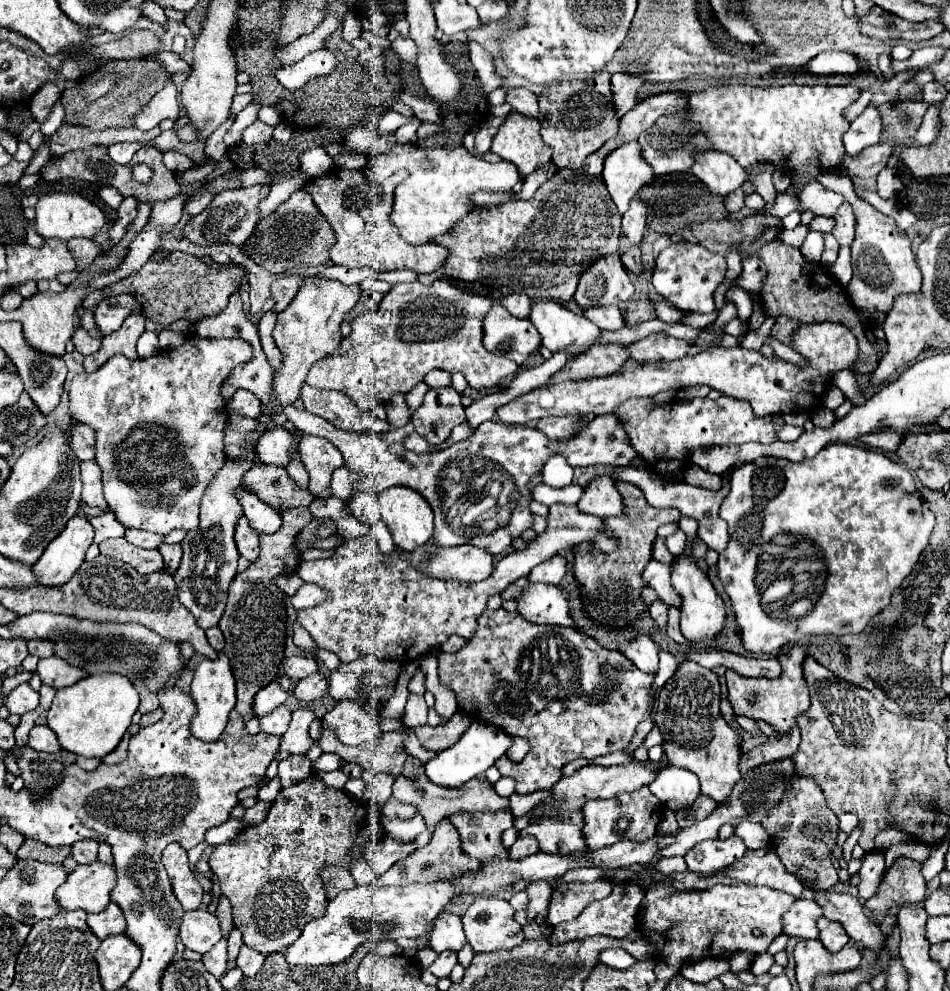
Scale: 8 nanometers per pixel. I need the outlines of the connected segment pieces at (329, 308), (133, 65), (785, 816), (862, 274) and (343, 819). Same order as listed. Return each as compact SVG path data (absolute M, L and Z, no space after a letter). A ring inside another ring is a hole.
M312 276L304 280L294 300L288 304L284 312L276 316L276 328L272 330L274 342L282 352L282 368L272 378L272 390L274 400L270 404L264 404L262 414L272 418L280 412L282 406L294 404L300 394L300 386L306 380L308 370L316 360L322 356L332 354L338 348L338 342L342 338L340 324L346 312L350 312L360 298L360 286L346 286L338 280L328 280L324 276L318 276L312 282Z
M120 60L120 62L110 62L106 68L106 72L118 72L122 74L120 80L118 80L118 88L114 88L110 94L102 96L98 102L94 104L88 104L78 88L70 88L70 90L64 90L60 102L66 110L66 116L64 116L64 124L74 124L74 126L84 126L92 132L98 132L98 130L104 130L104 128L130 128L134 126L132 120L134 120L134 114L140 112L152 98L158 90L162 90L168 82L174 82L172 80L172 74L166 72L166 68L156 62L156 60Z
M794 778L790 780L790 788L786 788L786 796L770 810L770 816L762 820L762 826L772 838L772 846L790 872L798 870L798 866L806 866L818 872L816 888L830 890L838 884L838 870L832 864L830 848L836 846L838 836L838 818L828 808L820 786L812 778ZM814 854L814 856L808 856Z
M825 172L820 173L816 179L826 189L844 194L846 200L850 202L850 206L854 208L856 234L854 234L854 242L850 244L854 276L852 276L852 284L846 286L854 306L868 314L870 312L888 312L892 308L892 302L896 296L918 292L922 286L922 274L914 262L914 254L912 254L906 232L900 230L892 218L880 214L872 204L858 198L854 192L851 178L845 174Z
M310 774L310 778L298 784L282 788L264 822L248 826L232 842L216 846L208 860L218 878L222 894L232 904L234 926L242 932L244 944L262 954L284 952L298 938L306 922L324 916L326 912L324 908L328 898L322 888L320 870L326 864L338 864L350 870L352 862L364 860L364 852L376 834L384 834L381 812L376 803L365 806L360 800L354 800L352 804L352 798L344 790L326 786L316 774Z

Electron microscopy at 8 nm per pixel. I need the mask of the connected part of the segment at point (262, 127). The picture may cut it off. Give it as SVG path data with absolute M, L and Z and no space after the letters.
M256 120L254 124L250 124L246 130L244 130L244 142L250 146L250 144L260 144L260 142L268 142L272 138L272 132L274 128Z

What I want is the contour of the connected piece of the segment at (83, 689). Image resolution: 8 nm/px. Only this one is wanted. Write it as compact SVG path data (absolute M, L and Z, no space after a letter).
M90 674L78 680L74 686L56 692L48 710L48 726L58 736L64 750L86 756L104 758L110 754L132 724L132 716L138 710L138 692L126 676L120 674Z

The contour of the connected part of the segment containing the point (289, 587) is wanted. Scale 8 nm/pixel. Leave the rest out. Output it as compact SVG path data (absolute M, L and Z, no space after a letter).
M292 572L290 576L278 576L278 580L274 580L274 582L278 584L278 588L282 588L282 592L286 596L292 596L302 584L302 580L296 576L296 572Z

